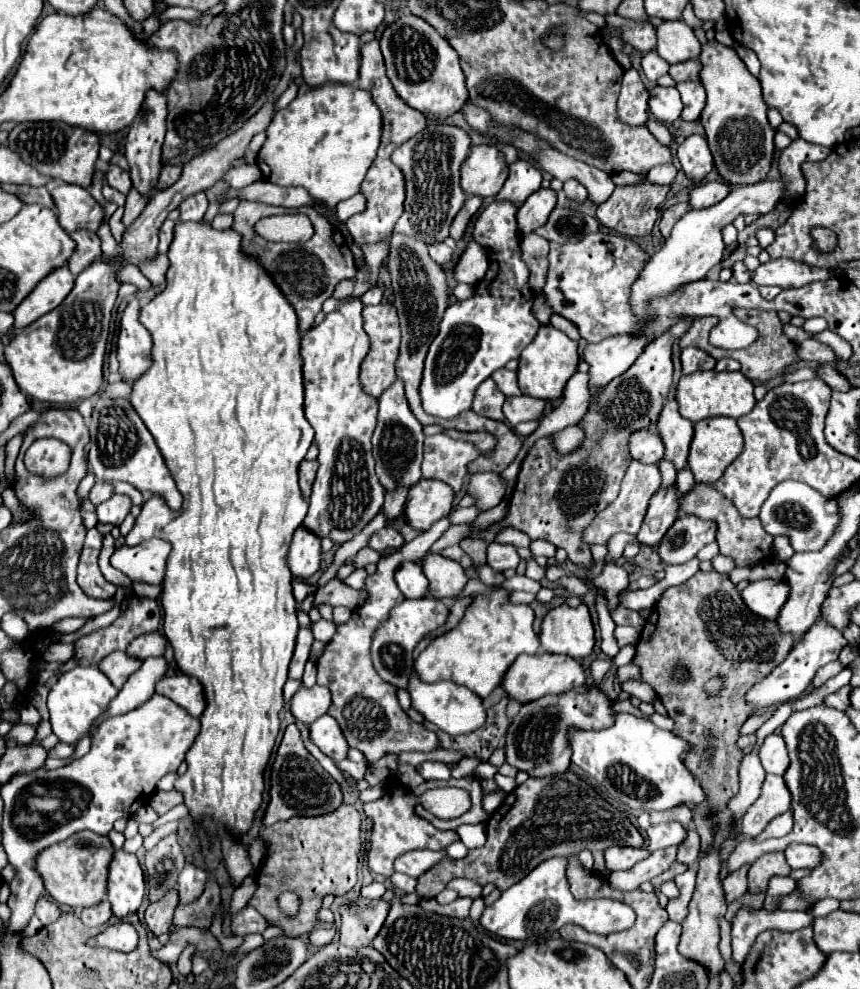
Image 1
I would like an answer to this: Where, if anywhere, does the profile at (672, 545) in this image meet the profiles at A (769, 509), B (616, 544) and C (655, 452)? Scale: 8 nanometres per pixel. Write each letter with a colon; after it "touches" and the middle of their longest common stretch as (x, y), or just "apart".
A: apart
B: apart
C: apart

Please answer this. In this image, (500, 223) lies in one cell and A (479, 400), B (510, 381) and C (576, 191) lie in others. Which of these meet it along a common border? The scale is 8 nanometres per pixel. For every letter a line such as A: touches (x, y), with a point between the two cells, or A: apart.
A: touches (475, 390)
B: touches (497, 369)
C: apart

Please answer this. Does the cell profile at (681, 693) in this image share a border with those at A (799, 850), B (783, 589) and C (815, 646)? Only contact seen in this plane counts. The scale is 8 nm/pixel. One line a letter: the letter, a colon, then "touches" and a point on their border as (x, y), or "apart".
A: apart
B: touches (753, 611)
C: touches (766, 677)

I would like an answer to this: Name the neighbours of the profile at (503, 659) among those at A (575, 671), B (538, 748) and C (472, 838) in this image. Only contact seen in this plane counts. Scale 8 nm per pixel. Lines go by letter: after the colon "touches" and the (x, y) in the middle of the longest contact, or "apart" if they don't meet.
A: touches (513, 661)
B: apart
C: apart

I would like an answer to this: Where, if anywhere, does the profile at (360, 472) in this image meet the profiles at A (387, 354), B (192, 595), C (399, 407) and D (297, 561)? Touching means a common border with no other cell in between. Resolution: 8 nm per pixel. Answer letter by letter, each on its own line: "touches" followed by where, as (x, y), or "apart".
A: touches (365, 357)
B: touches (302, 390)
C: touches (372, 449)
D: touches (310, 532)

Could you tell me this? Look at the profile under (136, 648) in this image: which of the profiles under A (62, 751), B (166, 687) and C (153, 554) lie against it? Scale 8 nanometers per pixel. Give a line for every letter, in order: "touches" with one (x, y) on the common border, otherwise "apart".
A: apart
B: apart
C: apart

